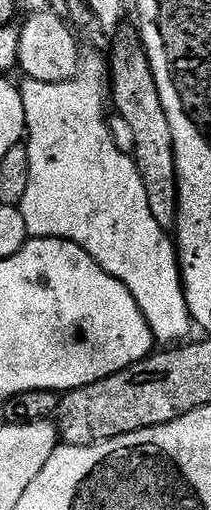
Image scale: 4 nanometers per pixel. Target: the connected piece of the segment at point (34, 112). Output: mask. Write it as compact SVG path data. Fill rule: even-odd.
M82 50L79 55L80 70L72 79L62 83L40 83L34 79L25 79L20 84L19 90L23 97L23 109L25 110L25 126L27 128L27 146L29 148L29 160L31 161L31 181L27 181L27 193L23 193L21 202L21 212L23 221L27 221L27 229L30 236L34 239L66 239L75 245L82 247L97 264L111 277L123 281L135 297L143 317L147 317L147 325L151 325L151 333L154 340L161 341L165 339L184 340L189 330L194 330L195 324L193 318L189 315L189 306L185 300L185 287L181 284L181 264L177 261L177 249L174 240L170 238L167 232L155 221L151 213L151 205L147 205L147 189L143 189L143 177L137 175L137 165L126 152L119 150L113 140L113 134L109 132L109 119L105 115L107 111L107 59L103 54L97 51Z

